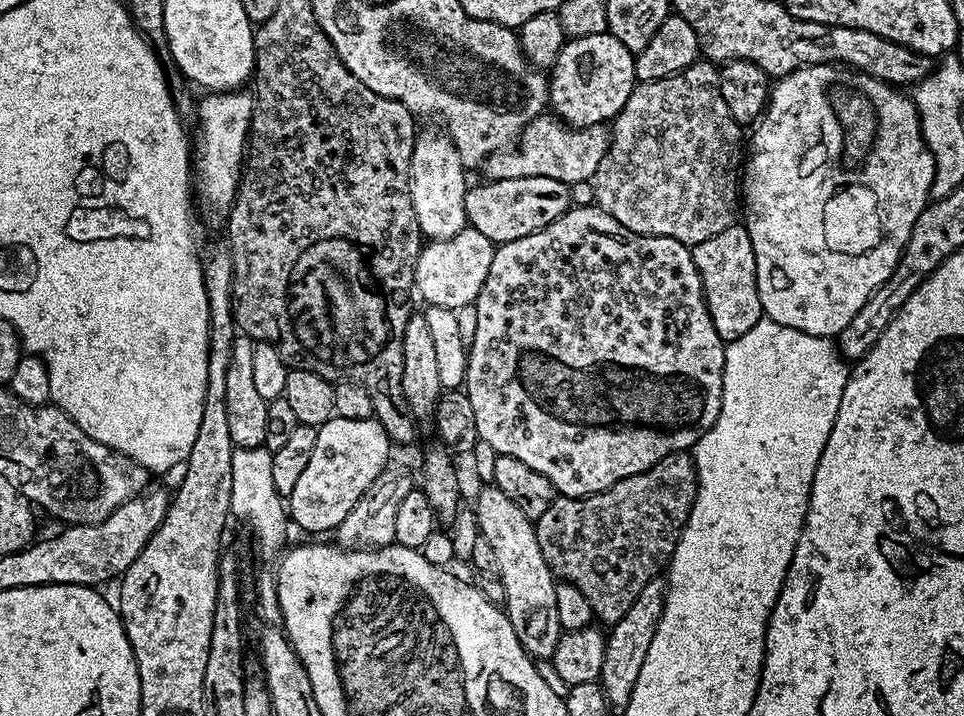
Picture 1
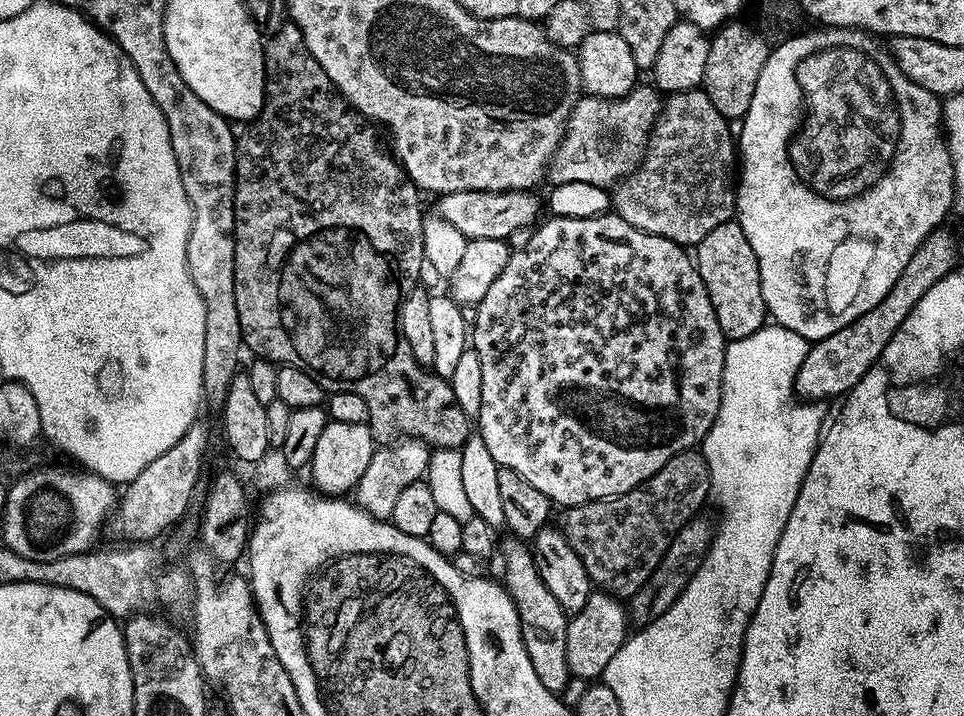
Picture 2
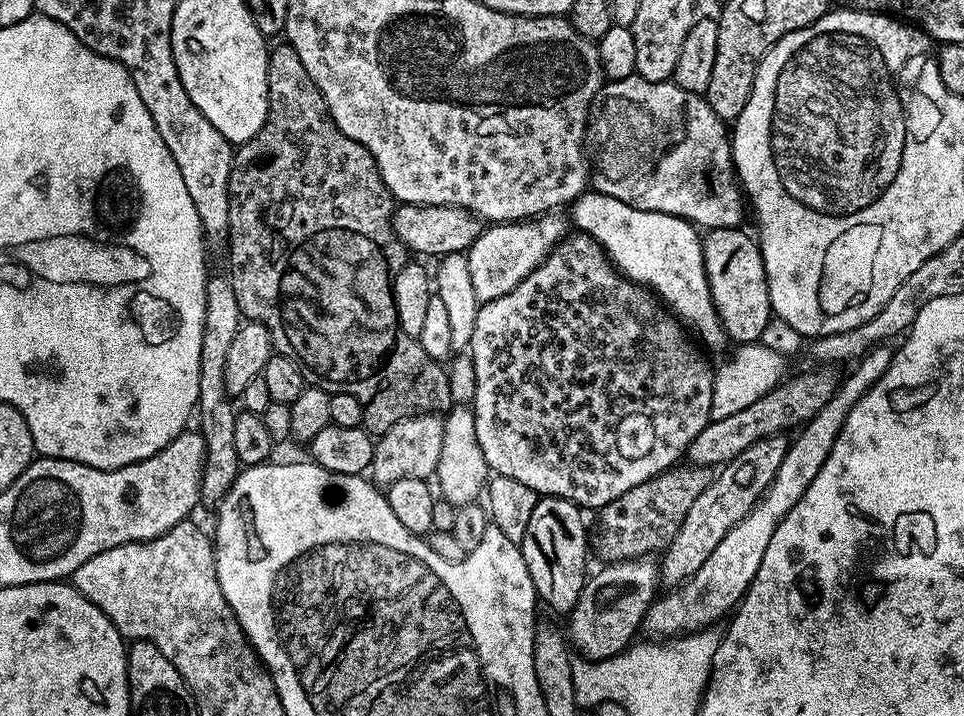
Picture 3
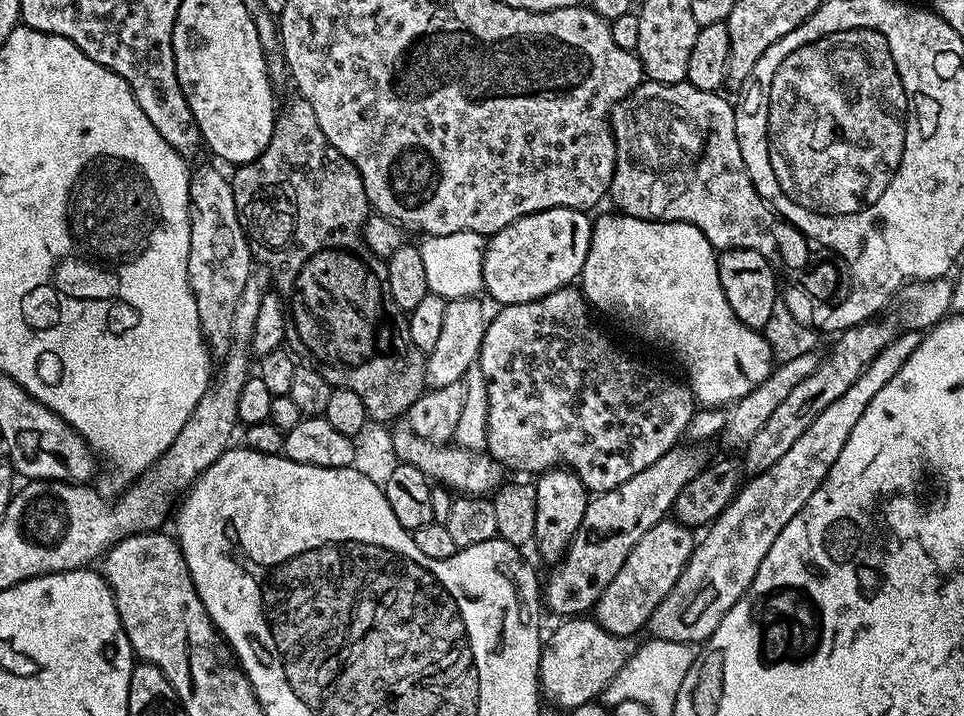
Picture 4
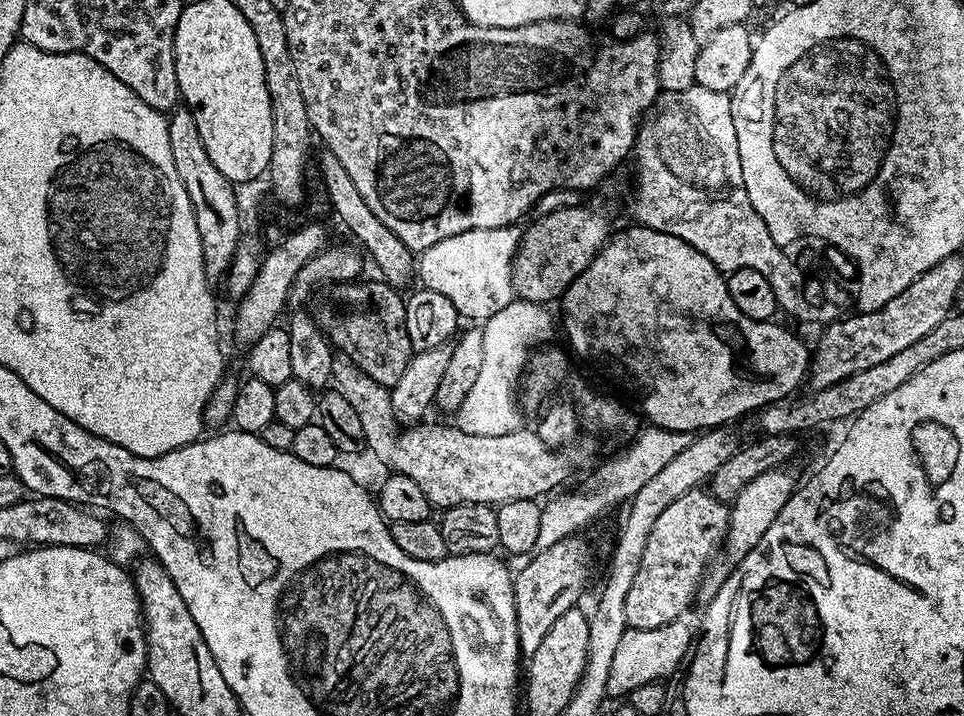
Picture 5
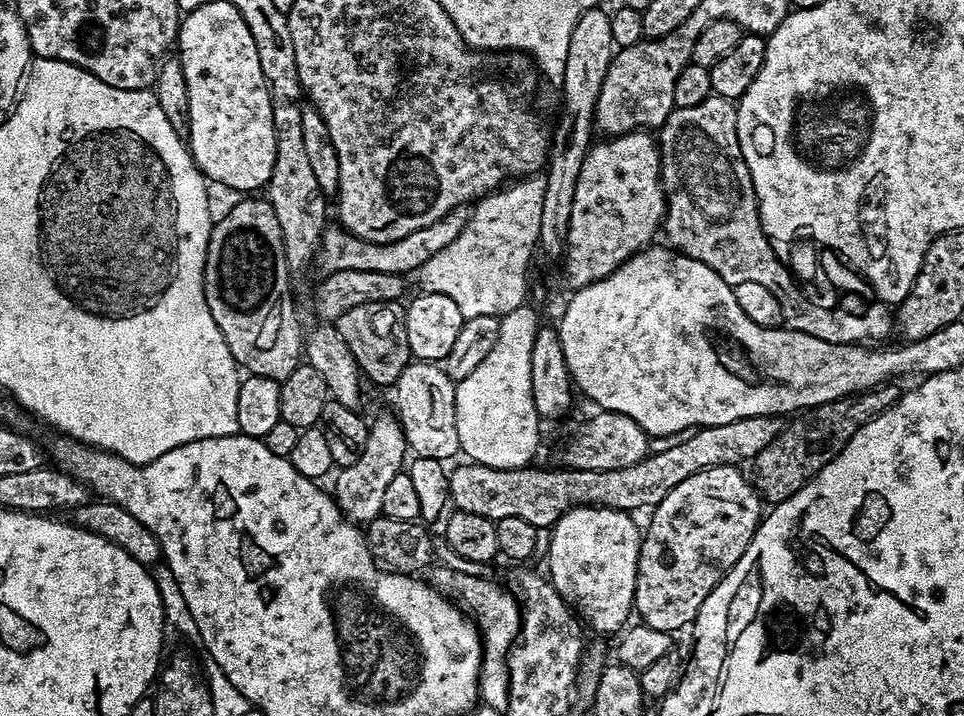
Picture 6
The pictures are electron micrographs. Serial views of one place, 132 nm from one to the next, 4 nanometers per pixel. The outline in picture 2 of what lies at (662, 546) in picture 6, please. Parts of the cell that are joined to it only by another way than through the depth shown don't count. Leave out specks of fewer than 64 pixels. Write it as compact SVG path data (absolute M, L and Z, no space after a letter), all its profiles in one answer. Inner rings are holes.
M592 590L586 599L586 606L578 610L568 621L566 630L566 662L568 671L583 682L592 682L603 677L610 658L618 654L630 635L630 612L624 608L619 599L612 593L603 590Z

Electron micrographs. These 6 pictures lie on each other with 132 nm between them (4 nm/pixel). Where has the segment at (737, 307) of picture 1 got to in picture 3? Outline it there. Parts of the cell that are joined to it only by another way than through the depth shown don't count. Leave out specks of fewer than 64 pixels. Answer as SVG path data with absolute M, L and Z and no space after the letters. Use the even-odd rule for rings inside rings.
M713 228L703 233L704 269L714 298L724 335L733 345L755 344L773 319L770 290L766 282L766 266L762 262L760 245L739 228Z

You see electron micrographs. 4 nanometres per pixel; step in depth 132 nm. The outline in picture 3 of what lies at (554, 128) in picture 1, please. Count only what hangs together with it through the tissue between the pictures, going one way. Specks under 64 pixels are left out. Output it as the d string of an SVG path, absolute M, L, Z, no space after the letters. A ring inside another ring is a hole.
M635 74L621 80L608 80L596 93L594 102L588 111L588 128L584 132L584 142L590 161L590 184L595 191L610 194L610 198L618 198L618 202L626 202L626 206L634 206L638 210L661 212L671 216L681 216L695 224L697 229L711 230L713 228L739 228L746 212L746 204L742 199L742 188L738 183L735 167L732 163L732 142L729 129L725 121L719 120L707 99L699 92L687 92L675 84L663 80L662 82L646 82Z

